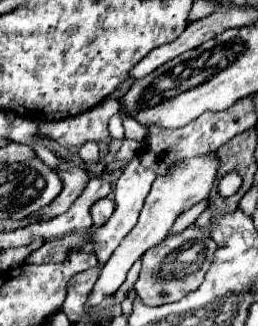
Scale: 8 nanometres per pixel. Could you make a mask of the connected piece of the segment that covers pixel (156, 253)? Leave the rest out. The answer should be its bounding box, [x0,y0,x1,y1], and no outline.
[134,225,216,305]

